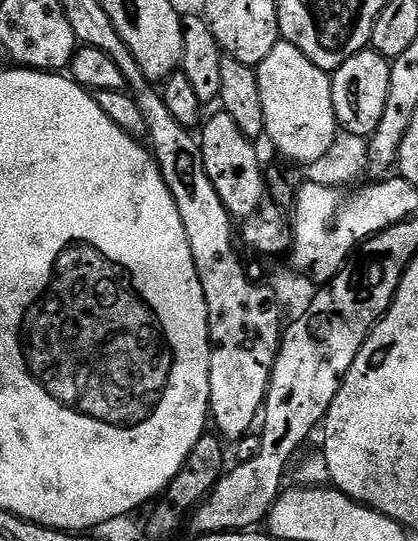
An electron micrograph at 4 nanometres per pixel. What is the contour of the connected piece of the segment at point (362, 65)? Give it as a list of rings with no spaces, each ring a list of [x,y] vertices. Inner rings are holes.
[[[365,49],[354,57],[350,57],[341,67],[336,68],[331,76],[332,100],[334,113],[341,132],[349,131],[352,137],[370,137],[378,129],[378,121],[382,121],[382,113],[386,110],[386,97],[390,93],[389,60],[383,59],[377,51]]]

